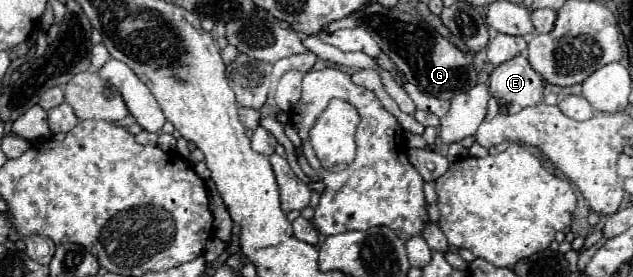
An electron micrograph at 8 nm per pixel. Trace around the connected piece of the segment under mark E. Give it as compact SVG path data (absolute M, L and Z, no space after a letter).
M520 54L494 68L488 82L492 96L498 100L498 104L506 104L510 114L536 106L544 100L544 80L530 66L526 54Z

